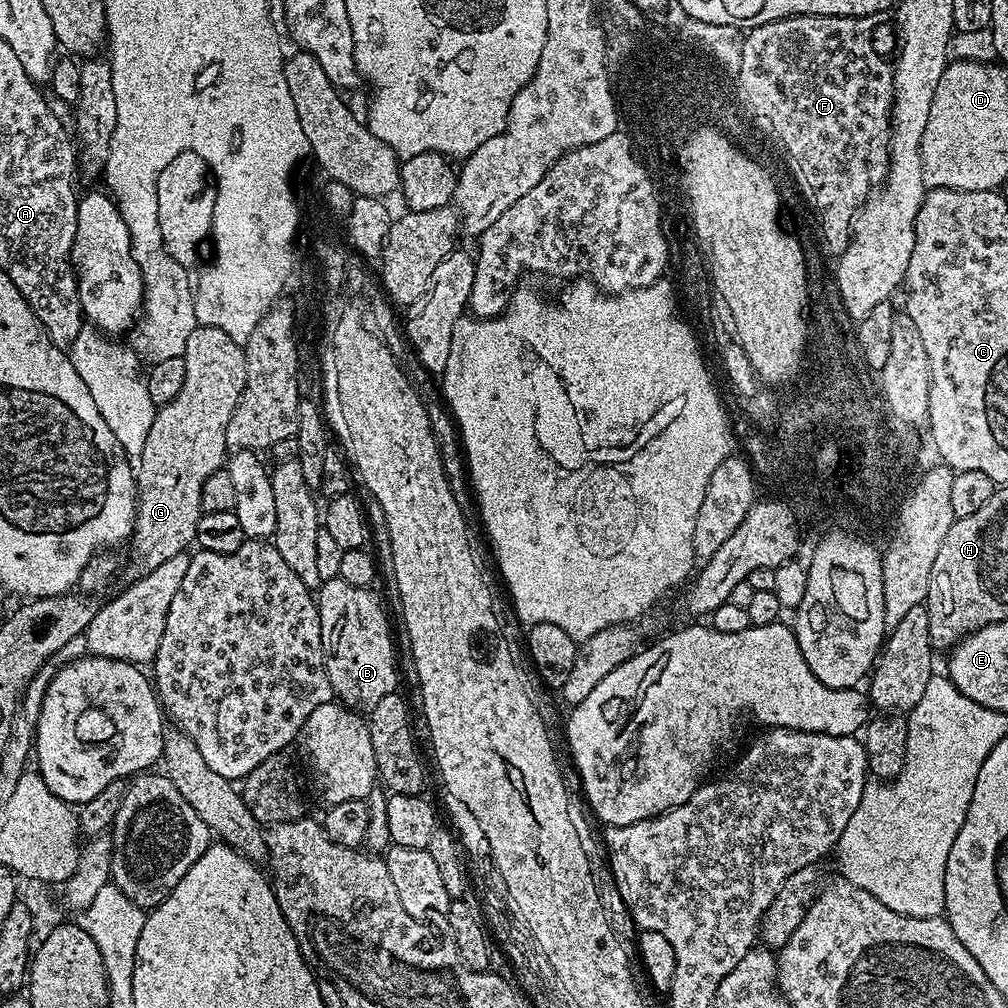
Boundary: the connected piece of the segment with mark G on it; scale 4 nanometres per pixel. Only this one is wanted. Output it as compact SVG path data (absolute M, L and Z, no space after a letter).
M214 326L196 327L194 334L190 334L190 339L186 342L183 358L186 362L186 382L182 384L182 390L178 392L178 398L174 398L168 404L161 404L157 407L156 417L146 437L146 444L142 447L138 463L134 468L136 474L136 523L132 527L132 535L130 537L132 561L126 564L122 572L122 576L126 578L125 581L128 582L140 580L143 576L150 575L154 570L158 570L158 566L162 566L162 562L170 562L170 558L174 558L180 552L188 552L193 547L196 531L198 530L198 522L204 512L202 488L206 486L206 480L210 478L210 474L214 474L219 468L225 467L226 453L229 451L226 446L226 426L230 426L230 418L234 418L234 410L238 406L246 386L246 358L244 357L242 345L234 342L234 338L230 338L230 334L225 334L224 331L218 330Z

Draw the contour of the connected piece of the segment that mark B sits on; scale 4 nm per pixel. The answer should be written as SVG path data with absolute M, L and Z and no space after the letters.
M340 576L323 581L318 589L324 665L332 695L344 707L361 714L371 713L381 698L397 691L396 683L400 680L388 612L374 593L372 588L350 586Z

